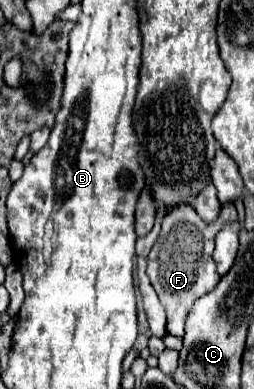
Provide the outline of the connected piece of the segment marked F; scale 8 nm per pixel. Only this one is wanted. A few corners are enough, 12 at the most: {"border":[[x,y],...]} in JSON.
{"border":[[234,203],[204,223],[172,205],[148,253],[146,275],[168,333],[184,335],[194,299],[220,281],[214,237]]}

